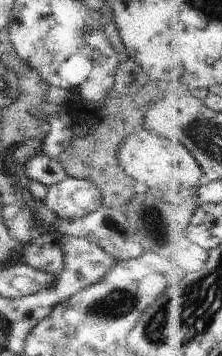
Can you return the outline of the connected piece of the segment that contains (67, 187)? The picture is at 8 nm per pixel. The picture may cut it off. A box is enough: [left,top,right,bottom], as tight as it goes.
[42,177,102,219]

